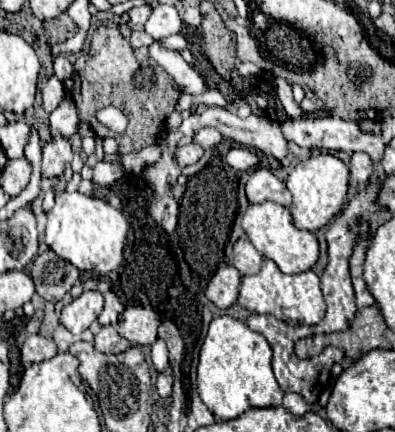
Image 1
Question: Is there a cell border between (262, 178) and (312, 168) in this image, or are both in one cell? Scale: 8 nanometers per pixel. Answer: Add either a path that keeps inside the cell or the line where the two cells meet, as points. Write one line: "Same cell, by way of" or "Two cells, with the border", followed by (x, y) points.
Two cells, with the border (284, 178), (286, 186), (288, 187), (288, 190), (292, 193), (293, 196), (292, 205), (291, 207), (289, 207)

